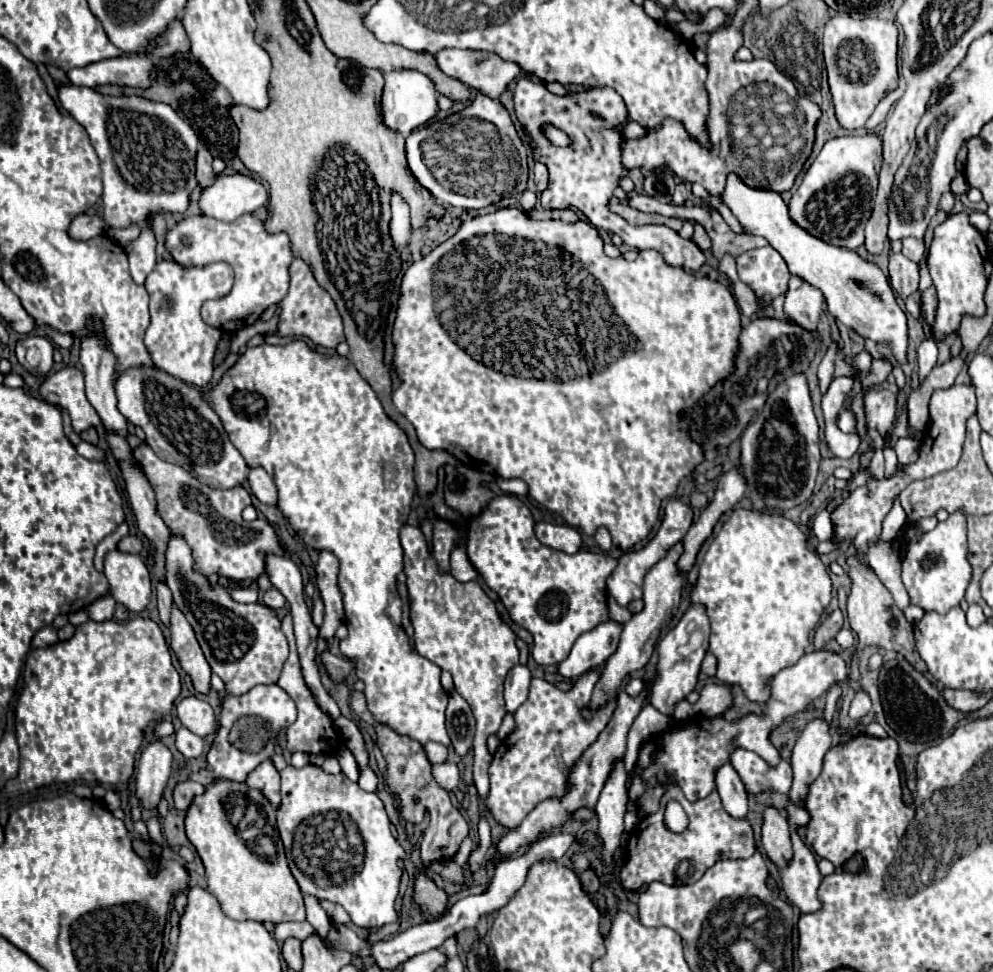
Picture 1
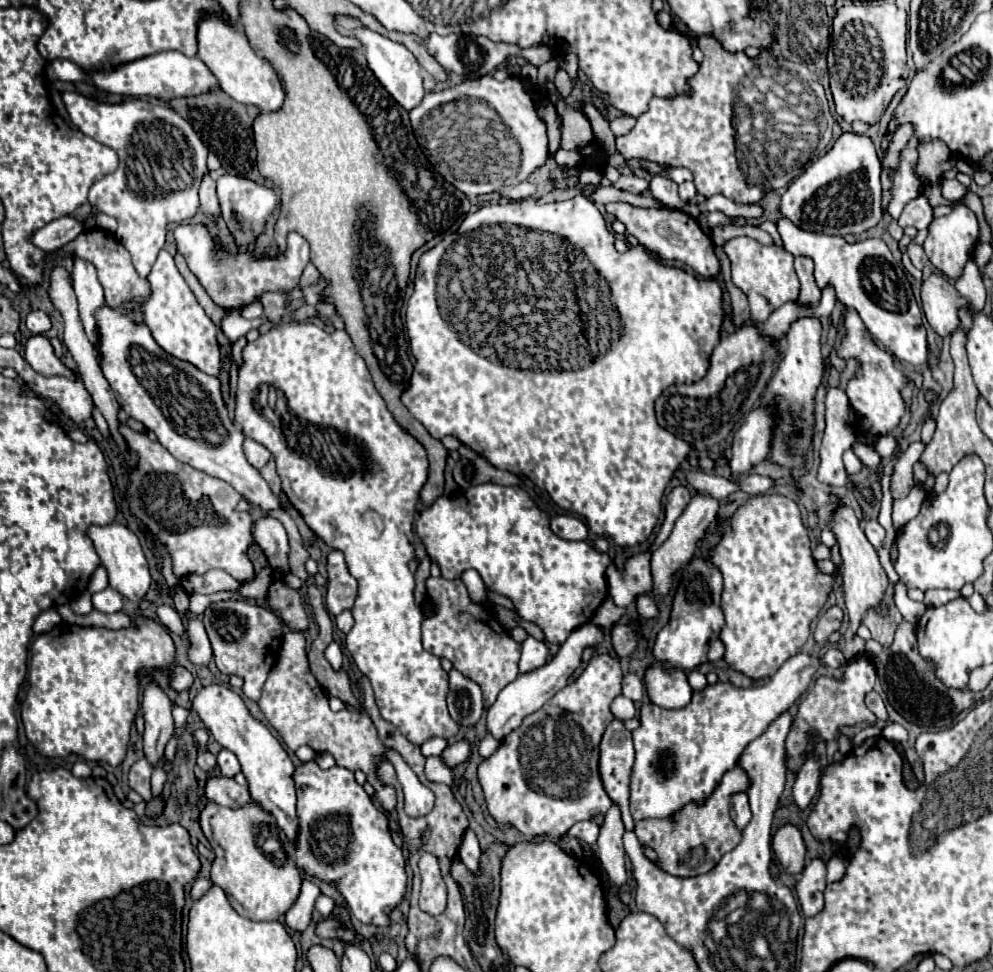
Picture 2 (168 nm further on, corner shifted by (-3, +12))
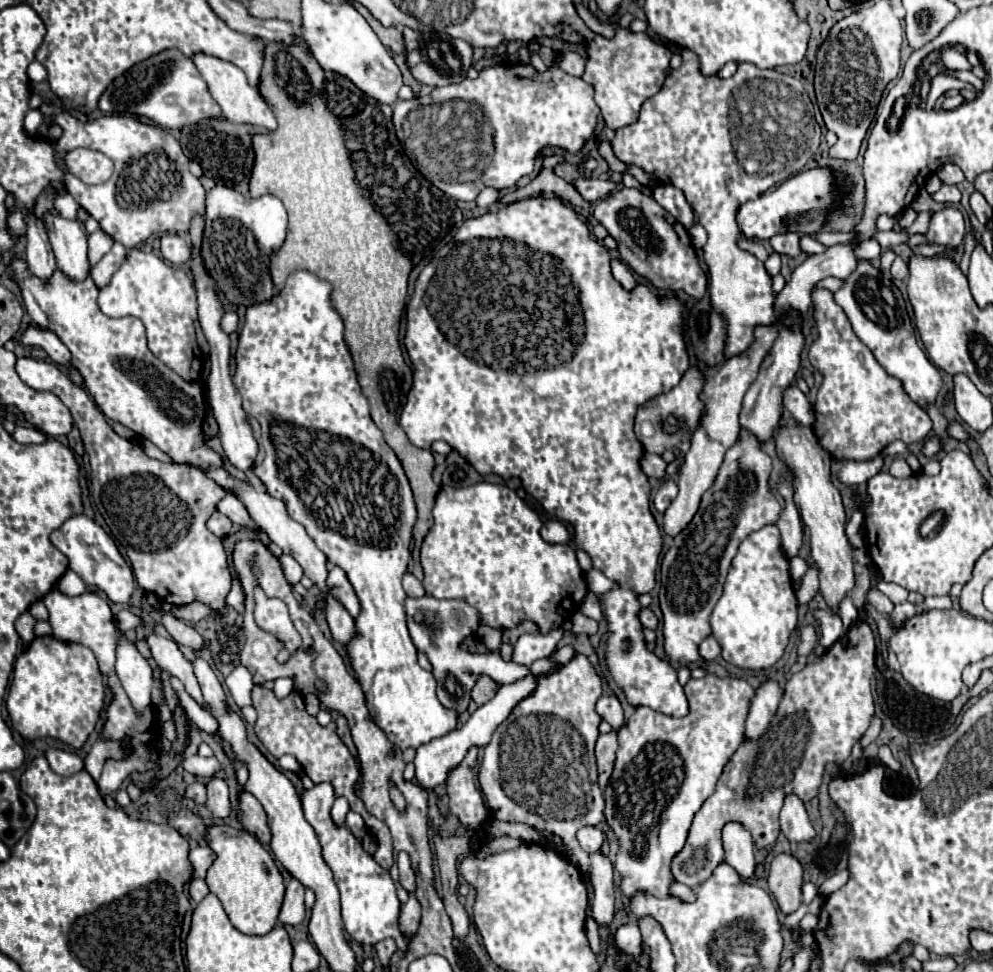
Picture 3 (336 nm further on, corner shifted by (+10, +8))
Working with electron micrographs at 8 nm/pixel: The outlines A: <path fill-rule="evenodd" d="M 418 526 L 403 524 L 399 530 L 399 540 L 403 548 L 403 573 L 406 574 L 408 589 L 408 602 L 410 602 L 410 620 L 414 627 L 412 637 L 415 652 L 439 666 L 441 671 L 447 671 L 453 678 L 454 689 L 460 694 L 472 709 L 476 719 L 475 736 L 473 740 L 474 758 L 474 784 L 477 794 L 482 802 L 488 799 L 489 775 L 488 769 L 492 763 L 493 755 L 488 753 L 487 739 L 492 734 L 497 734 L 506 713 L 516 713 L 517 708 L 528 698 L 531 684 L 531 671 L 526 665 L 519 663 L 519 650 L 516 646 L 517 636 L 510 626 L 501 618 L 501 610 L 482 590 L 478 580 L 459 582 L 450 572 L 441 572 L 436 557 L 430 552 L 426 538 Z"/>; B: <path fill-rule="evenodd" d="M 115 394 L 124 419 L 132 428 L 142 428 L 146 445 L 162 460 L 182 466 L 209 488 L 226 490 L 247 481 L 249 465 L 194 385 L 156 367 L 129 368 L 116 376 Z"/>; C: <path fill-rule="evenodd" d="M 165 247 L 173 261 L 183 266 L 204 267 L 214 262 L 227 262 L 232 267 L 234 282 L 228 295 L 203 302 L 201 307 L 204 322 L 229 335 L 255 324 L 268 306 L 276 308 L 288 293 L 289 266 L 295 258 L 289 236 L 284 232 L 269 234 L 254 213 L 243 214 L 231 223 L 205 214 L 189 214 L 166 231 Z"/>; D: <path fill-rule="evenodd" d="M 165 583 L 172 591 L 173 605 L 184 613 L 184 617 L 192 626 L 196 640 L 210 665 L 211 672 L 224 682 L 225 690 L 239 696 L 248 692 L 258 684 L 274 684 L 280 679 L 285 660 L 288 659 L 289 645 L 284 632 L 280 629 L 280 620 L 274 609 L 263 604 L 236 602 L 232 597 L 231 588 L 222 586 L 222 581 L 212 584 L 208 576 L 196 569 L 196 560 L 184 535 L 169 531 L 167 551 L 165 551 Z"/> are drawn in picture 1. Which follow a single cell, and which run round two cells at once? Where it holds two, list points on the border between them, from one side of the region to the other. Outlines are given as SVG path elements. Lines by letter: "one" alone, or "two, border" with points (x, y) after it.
A: two, border (519, 663), (516, 663), (504, 677), (502, 696), (506, 712)
B: one
C: one
D: one

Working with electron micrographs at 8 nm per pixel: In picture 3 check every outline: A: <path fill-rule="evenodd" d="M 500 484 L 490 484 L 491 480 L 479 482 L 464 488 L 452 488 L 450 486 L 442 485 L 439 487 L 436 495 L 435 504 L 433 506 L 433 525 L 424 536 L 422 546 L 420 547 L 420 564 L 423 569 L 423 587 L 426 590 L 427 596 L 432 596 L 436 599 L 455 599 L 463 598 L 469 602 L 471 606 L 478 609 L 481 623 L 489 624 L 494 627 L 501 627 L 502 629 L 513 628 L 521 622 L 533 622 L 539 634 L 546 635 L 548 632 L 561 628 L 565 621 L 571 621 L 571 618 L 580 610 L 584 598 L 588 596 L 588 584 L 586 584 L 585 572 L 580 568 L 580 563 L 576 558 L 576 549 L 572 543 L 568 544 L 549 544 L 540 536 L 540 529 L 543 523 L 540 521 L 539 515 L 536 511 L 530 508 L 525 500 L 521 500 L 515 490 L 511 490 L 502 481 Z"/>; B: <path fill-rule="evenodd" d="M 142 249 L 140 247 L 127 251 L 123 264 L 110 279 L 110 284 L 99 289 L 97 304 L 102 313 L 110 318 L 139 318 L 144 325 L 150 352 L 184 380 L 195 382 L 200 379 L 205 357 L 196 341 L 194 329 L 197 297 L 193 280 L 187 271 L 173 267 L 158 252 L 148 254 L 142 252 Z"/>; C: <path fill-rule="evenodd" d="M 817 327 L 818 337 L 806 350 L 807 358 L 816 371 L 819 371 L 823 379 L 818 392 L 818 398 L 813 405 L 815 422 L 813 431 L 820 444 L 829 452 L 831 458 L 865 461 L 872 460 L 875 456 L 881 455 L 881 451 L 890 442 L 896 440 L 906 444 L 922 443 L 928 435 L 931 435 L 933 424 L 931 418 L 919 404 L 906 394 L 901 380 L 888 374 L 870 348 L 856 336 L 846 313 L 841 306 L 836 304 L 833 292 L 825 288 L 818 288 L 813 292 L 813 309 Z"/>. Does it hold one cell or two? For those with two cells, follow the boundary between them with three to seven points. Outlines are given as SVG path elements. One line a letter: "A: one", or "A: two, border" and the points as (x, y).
A: one
B: one
C: one

